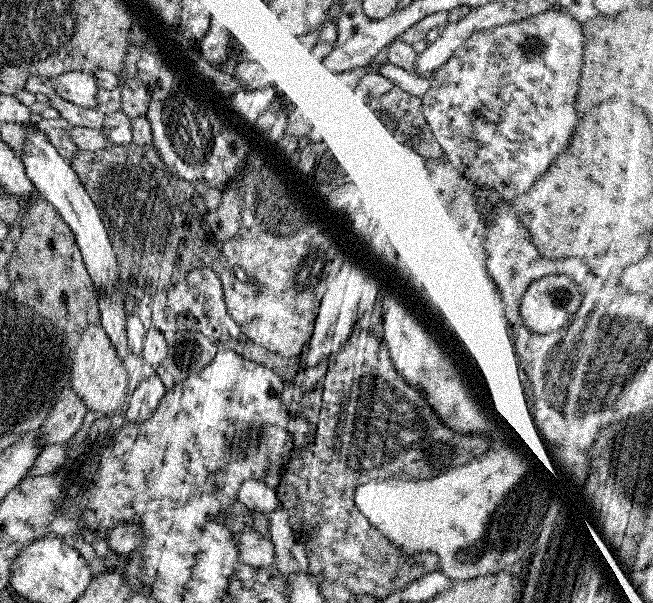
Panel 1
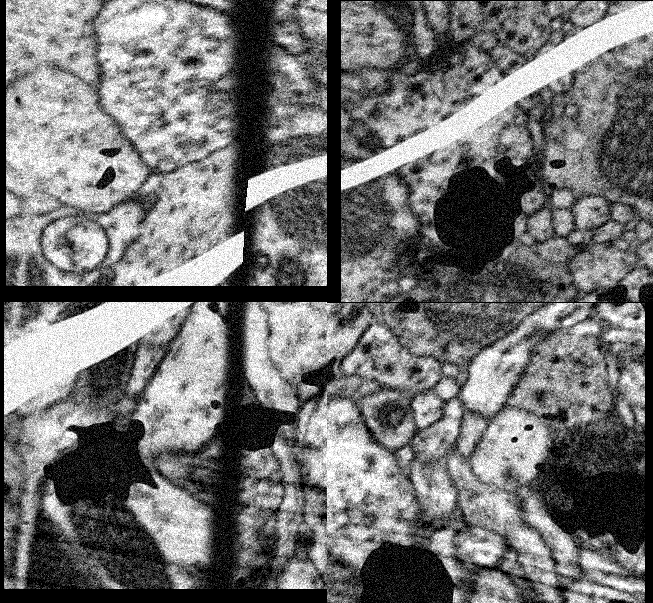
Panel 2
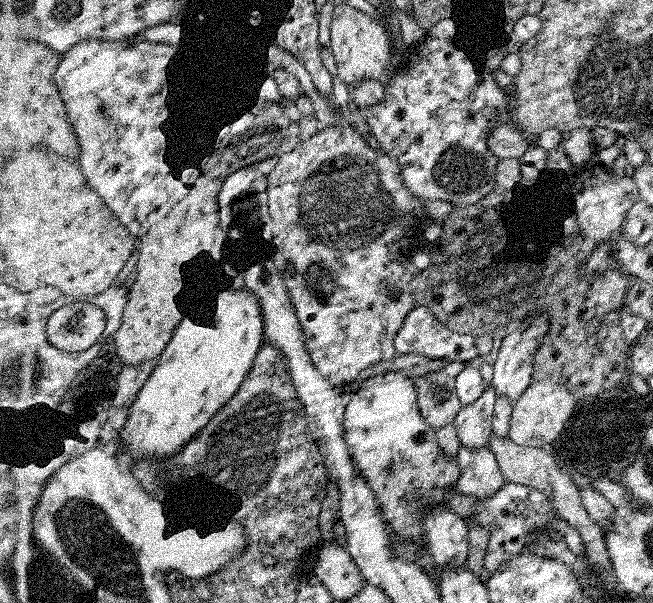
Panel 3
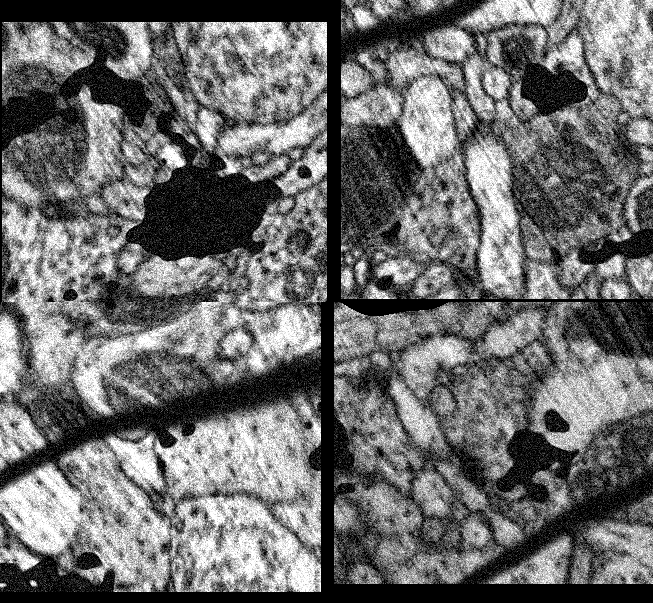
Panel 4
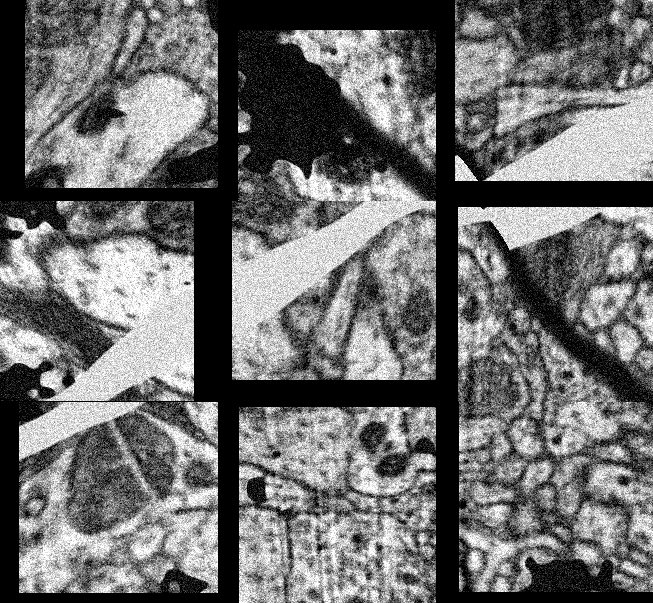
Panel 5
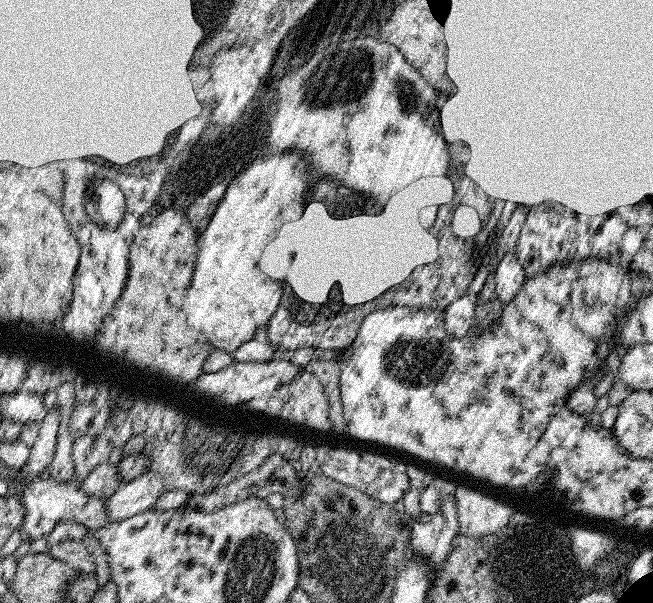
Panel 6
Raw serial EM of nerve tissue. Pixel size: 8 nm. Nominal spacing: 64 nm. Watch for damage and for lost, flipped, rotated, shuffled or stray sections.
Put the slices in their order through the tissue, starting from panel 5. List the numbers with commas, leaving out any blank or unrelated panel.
5, 6, 1, 4, 2, 3

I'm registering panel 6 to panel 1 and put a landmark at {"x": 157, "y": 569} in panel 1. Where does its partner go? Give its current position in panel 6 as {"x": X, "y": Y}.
{"x": 577, "y": 351}

